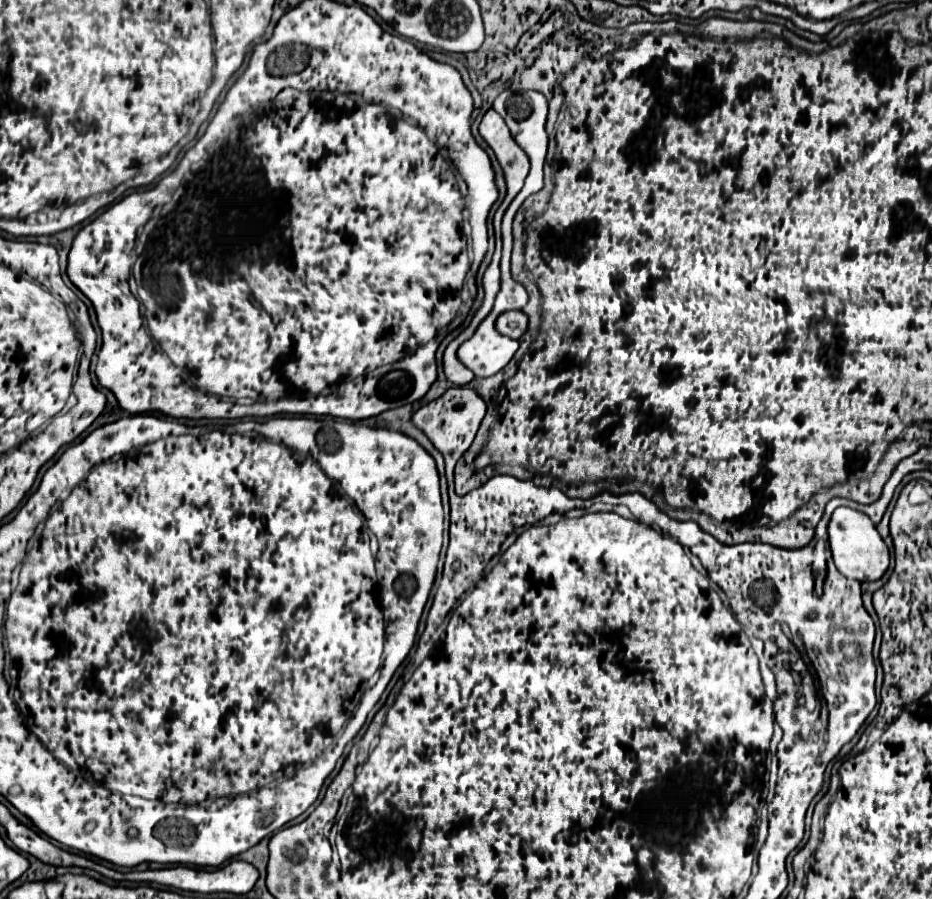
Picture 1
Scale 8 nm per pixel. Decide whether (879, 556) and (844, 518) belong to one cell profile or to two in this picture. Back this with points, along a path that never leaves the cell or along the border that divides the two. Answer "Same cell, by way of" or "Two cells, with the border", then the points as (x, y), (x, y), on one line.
Same cell, by way of (861, 539)

